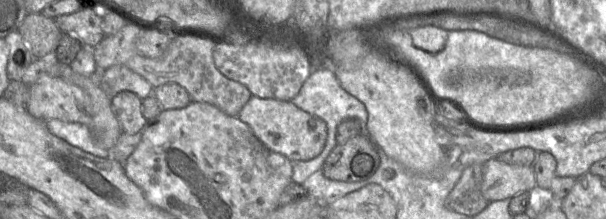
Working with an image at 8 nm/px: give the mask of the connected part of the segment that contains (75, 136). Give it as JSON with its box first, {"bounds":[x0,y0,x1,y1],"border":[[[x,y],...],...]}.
{"bounds":[46,119,109,158],"border":[[[50,119],[46,121],[46,126],[53,135],[65,140],[72,146],[100,158],[109,157],[108,150],[95,142],[89,127],[84,124]]]}

